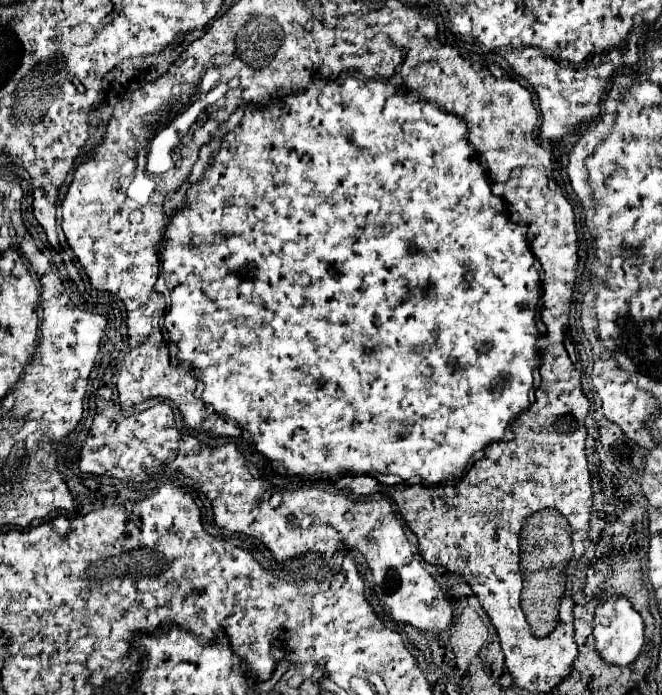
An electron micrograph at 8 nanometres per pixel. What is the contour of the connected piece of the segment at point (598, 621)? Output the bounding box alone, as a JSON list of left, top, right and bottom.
[592,598,644,668]

